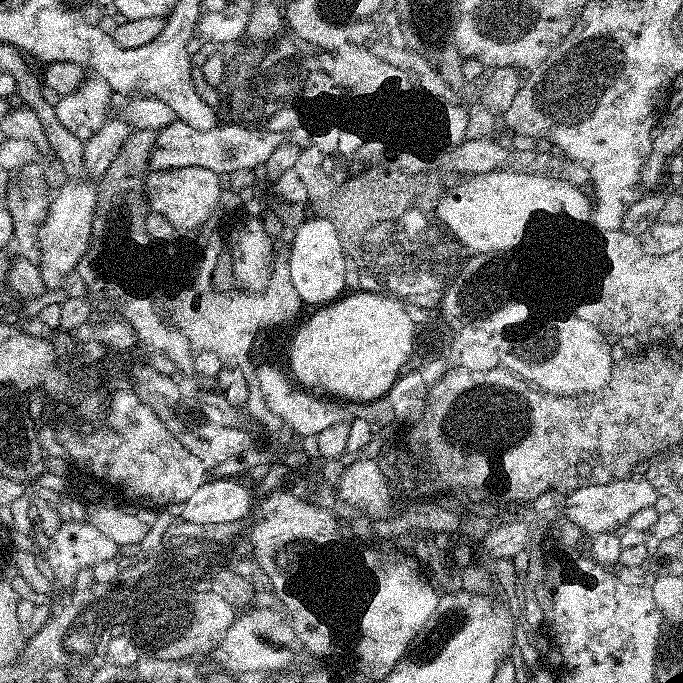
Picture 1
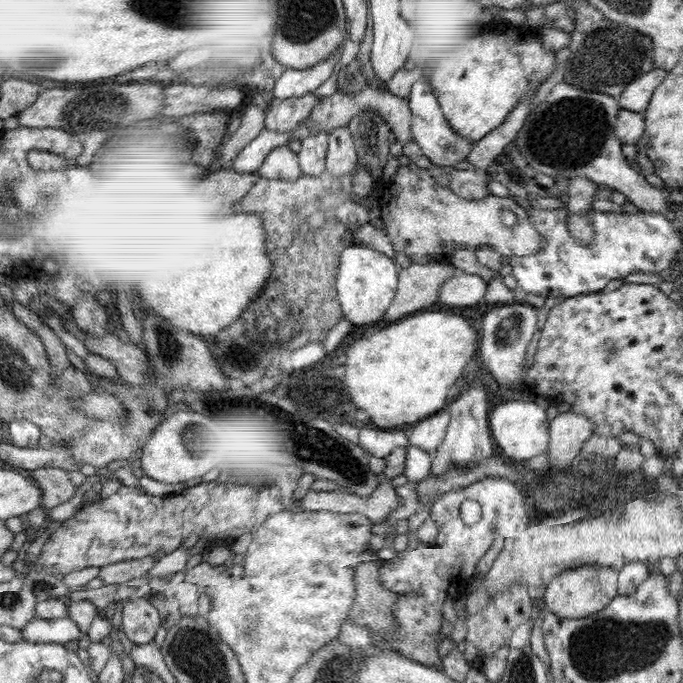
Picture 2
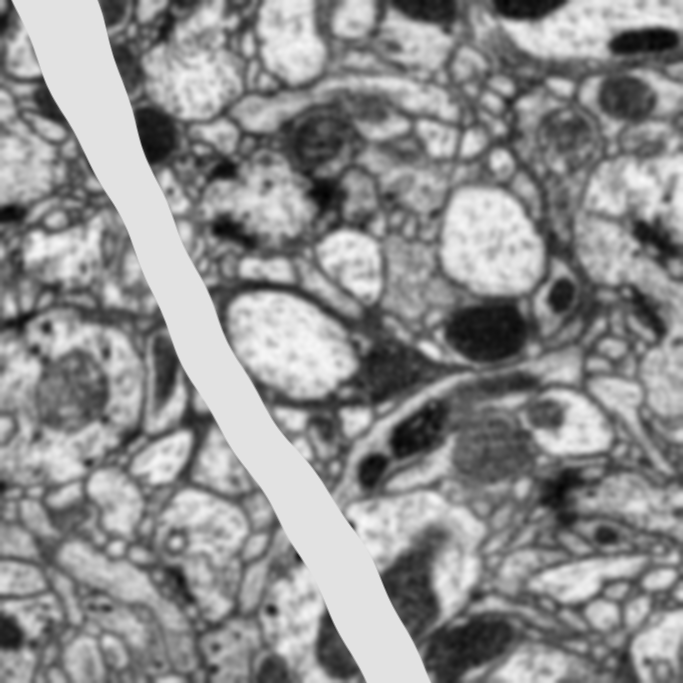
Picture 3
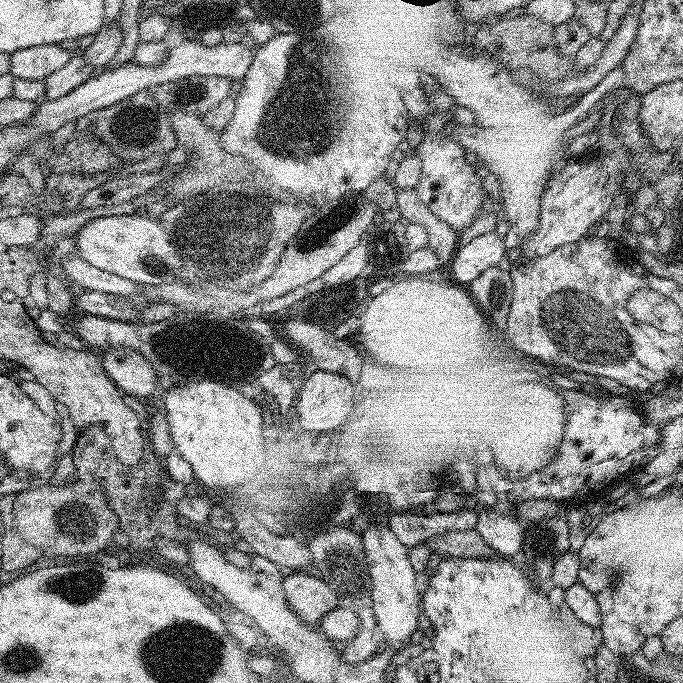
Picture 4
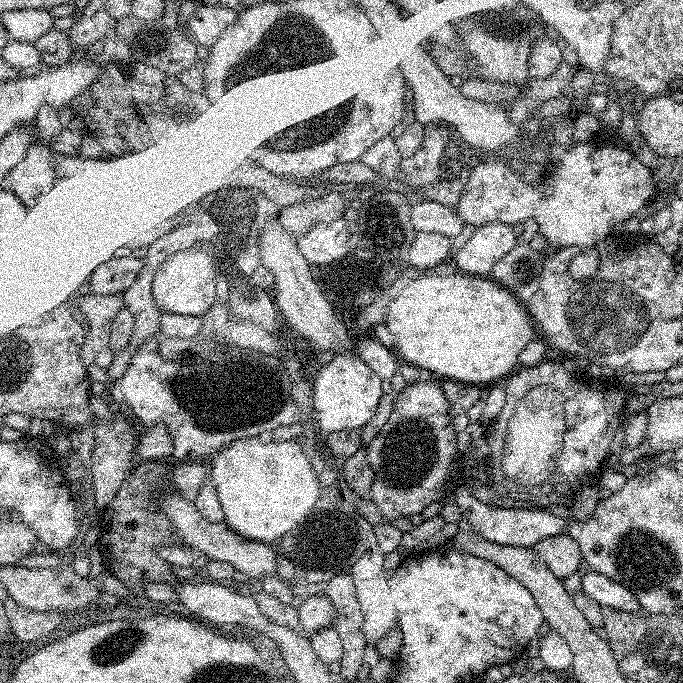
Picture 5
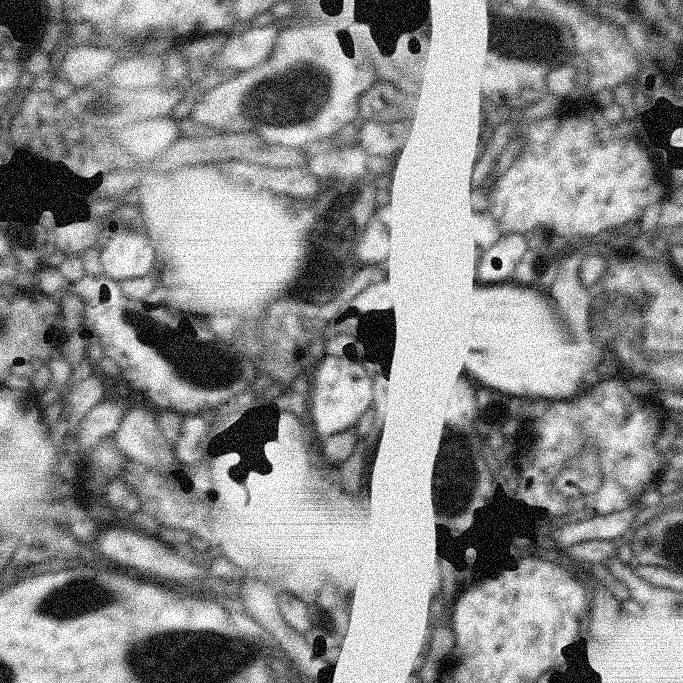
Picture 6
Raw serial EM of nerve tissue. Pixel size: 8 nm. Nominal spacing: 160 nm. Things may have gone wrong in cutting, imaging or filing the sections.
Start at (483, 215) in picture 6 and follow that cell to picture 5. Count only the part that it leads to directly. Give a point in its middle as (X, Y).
(429, 217)

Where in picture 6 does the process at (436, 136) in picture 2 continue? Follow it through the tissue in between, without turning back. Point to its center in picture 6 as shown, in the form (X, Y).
(610, 527)

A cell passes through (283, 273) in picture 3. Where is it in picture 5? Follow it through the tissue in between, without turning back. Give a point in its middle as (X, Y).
(382, 361)

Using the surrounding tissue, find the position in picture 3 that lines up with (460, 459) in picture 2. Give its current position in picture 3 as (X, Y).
(221, 475)

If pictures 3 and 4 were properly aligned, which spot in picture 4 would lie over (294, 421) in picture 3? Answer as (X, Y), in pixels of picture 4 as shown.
(412, 259)

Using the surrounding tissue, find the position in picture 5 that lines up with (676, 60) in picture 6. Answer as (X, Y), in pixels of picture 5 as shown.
(675, 52)

